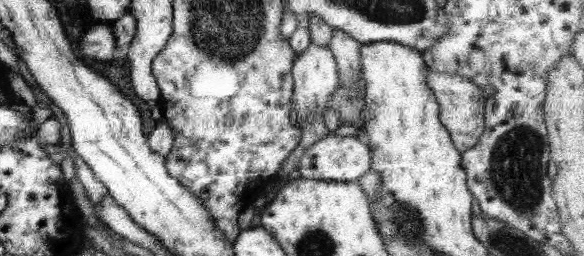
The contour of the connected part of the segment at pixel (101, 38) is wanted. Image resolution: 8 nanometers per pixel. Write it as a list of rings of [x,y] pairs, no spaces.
[[[109,22],[96,24],[88,30],[82,40],[80,40],[80,60],[85,58],[110,61],[114,60],[115,53],[118,53],[116,47],[116,37],[114,30]]]

